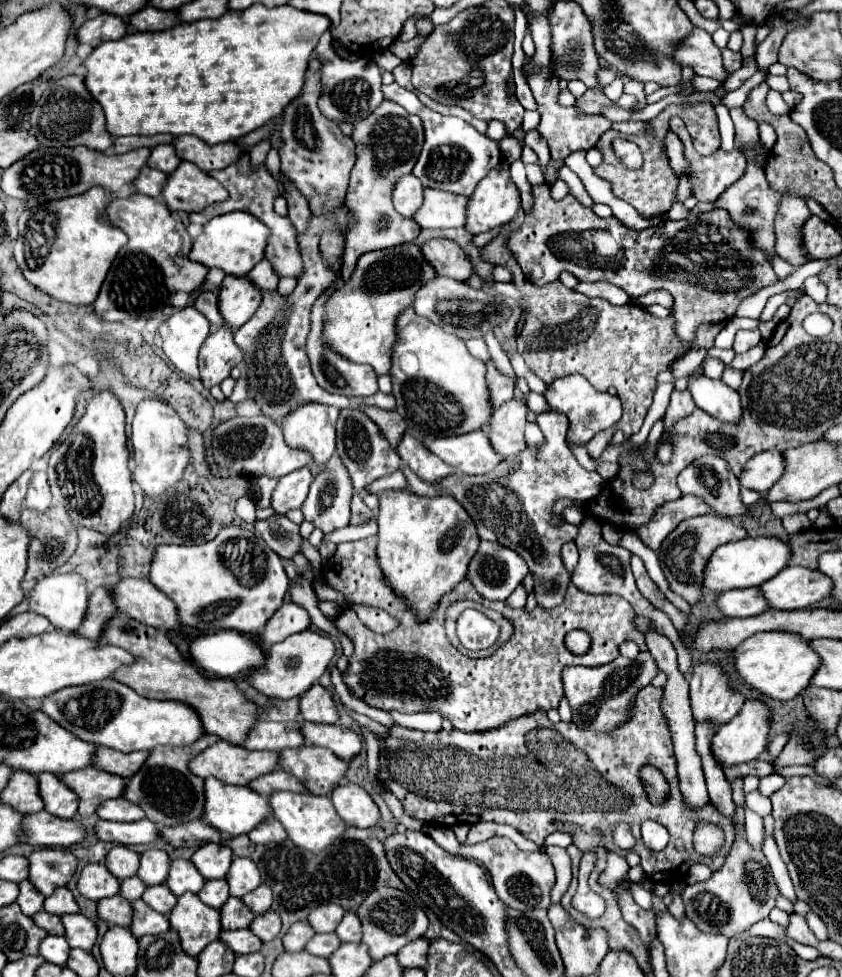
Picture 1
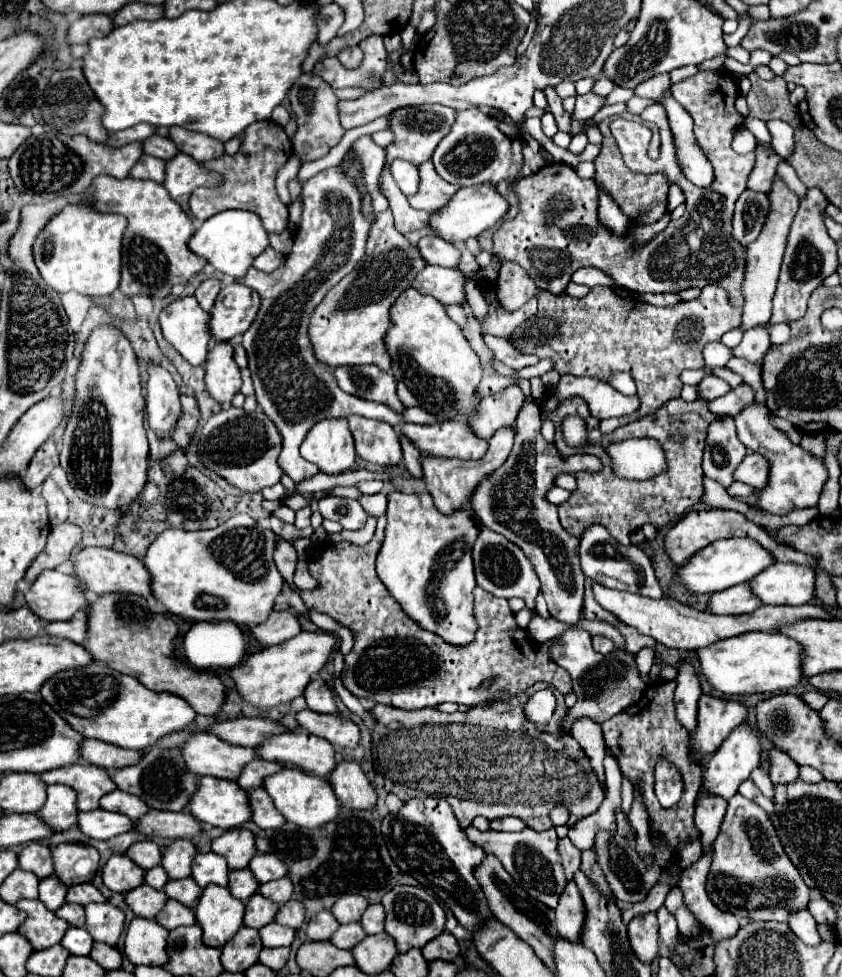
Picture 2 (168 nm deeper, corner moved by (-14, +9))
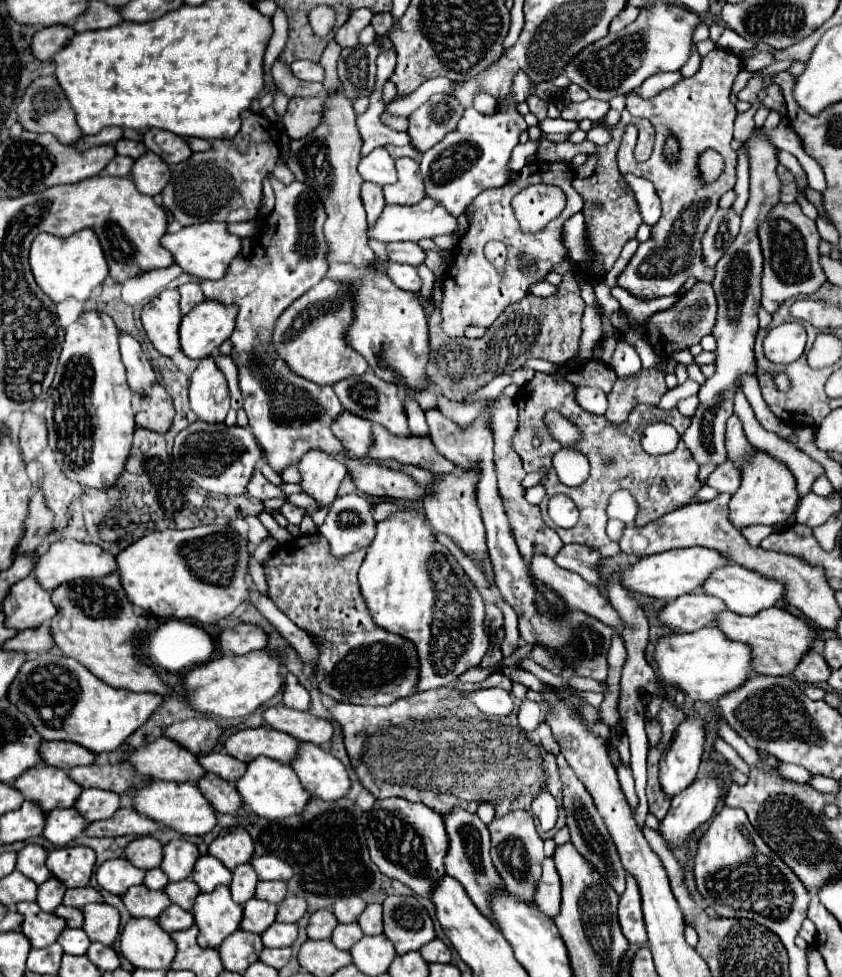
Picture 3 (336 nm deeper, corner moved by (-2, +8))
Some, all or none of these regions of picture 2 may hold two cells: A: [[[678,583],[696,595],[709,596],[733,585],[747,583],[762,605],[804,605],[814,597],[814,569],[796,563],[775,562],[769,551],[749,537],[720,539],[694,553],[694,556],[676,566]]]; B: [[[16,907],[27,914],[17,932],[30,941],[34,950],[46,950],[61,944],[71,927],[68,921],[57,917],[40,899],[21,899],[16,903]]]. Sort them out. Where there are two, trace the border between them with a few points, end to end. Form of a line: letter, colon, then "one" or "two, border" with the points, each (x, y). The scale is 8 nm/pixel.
A: two, border (775, 562), (763, 568), (746, 582)
B: one

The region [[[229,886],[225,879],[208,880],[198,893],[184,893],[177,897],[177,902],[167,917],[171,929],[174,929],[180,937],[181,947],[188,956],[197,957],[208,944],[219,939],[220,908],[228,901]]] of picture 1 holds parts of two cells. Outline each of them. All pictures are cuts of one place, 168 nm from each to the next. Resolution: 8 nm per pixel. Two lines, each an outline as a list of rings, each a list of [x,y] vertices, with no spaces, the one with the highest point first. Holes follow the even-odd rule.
[[[225,879],[208,880],[197,895],[210,908],[220,909],[230,896],[229,886]]]
[[[188,892],[177,897],[167,917],[188,956],[197,957],[208,944],[219,939],[222,930],[220,909],[210,908],[197,893]]]

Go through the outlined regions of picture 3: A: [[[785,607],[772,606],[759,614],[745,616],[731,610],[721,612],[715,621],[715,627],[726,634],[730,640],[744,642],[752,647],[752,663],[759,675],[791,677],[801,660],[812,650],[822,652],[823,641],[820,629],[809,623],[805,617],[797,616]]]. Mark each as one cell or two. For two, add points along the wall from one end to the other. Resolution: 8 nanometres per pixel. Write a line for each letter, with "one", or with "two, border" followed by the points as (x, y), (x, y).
A: one

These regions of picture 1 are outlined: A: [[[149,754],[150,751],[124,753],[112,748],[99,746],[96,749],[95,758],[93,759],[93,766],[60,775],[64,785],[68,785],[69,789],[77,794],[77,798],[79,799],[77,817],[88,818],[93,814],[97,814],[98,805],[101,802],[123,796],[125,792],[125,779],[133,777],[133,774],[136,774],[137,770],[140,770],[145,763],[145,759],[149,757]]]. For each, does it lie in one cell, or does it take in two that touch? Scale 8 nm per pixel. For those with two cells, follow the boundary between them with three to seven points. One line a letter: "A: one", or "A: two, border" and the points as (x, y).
A: two, border (93, 765), (109, 773), (125, 778)

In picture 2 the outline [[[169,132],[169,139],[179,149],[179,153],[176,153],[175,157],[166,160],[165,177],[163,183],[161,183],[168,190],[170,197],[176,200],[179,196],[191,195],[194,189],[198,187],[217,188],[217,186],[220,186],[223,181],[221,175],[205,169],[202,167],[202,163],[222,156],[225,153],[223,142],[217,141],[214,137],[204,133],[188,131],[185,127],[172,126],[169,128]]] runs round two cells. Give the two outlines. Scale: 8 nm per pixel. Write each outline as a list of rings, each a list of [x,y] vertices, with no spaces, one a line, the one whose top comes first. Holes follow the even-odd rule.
[[[172,126],[169,128],[169,139],[179,149],[179,152],[190,155],[194,161],[205,163],[220,157],[225,153],[223,142],[217,141],[210,135],[188,131],[185,127]]]
[[[179,152],[166,160],[165,177],[161,184],[168,190],[170,197],[176,200],[179,196],[191,195],[198,187],[217,188],[222,181],[220,174],[205,169],[190,155]]]

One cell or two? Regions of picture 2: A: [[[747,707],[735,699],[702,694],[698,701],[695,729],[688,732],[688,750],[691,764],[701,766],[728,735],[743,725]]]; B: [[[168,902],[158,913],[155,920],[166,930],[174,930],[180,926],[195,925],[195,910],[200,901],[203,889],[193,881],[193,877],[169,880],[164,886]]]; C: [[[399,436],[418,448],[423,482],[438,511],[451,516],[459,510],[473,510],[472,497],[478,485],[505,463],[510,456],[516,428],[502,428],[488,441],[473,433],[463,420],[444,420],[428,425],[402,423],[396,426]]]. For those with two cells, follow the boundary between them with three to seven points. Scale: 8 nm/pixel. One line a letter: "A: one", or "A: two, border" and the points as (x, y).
A: one
B: two, border (169, 898), (178, 900), (194, 910)
C: two, border (488, 441), (485, 452), (476, 459), (464, 460), (453, 457), (421, 456)

